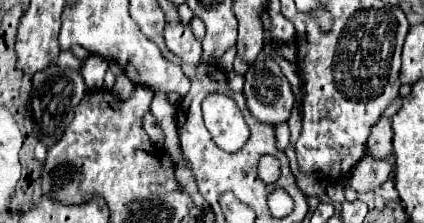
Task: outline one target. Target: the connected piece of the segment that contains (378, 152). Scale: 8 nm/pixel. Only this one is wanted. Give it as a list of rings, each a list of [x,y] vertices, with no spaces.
[[[389,118],[377,120],[377,124],[373,126],[373,132],[369,134],[369,140],[367,140],[367,154],[373,158],[389,158],[393,152],[391,138],[393,138],[391,120]]]

